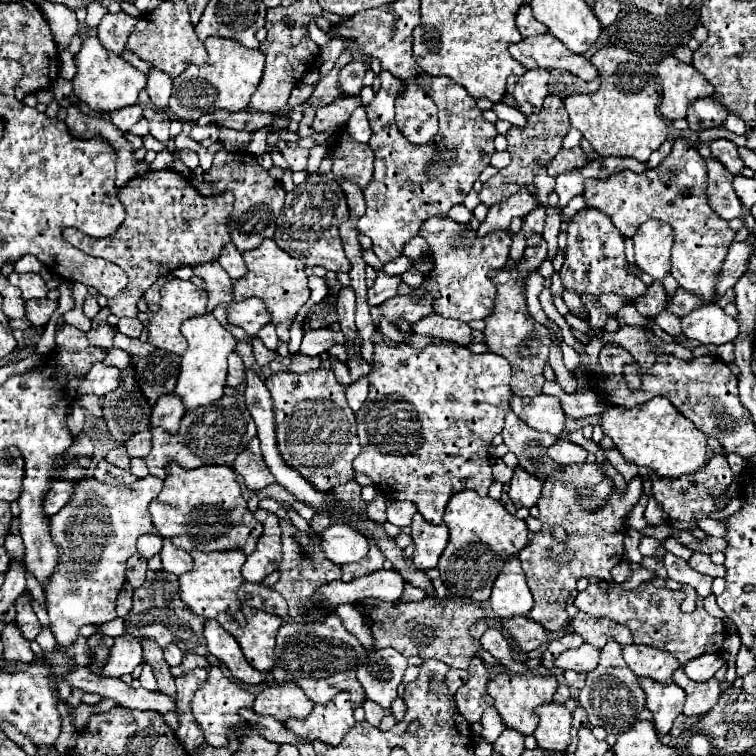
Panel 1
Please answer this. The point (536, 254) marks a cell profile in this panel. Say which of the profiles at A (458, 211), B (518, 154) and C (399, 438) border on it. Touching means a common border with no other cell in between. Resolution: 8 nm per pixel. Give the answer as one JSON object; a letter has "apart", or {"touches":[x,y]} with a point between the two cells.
{"A":"apart","B":"apart","C":{"touches":[510,368]}}

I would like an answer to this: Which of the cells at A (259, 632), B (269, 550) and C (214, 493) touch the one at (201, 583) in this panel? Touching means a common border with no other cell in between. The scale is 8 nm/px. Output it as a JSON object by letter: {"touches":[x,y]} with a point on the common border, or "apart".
{"A":{"touches":[226,612]},"B":{"touches":[241,568]},"C":{"touches":[220,550]}}

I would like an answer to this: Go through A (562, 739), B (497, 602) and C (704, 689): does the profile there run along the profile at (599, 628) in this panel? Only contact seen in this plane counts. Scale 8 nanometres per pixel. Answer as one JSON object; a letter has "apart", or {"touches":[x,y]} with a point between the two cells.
{"A":"apart","B":"apart","C":"apart"}

